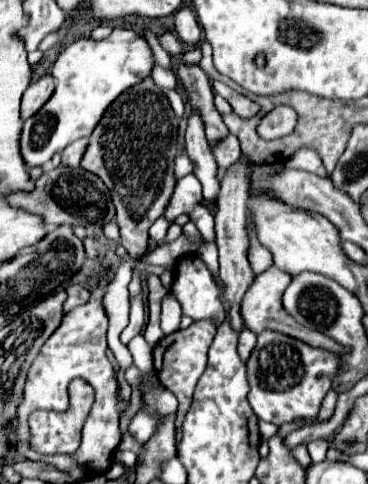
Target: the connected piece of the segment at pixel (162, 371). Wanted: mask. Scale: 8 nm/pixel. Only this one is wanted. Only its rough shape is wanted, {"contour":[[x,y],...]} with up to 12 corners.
{"contour":[[194,321],[154,347],[154,371],[178,397],[176,435],[206,369],[216,323]]}

